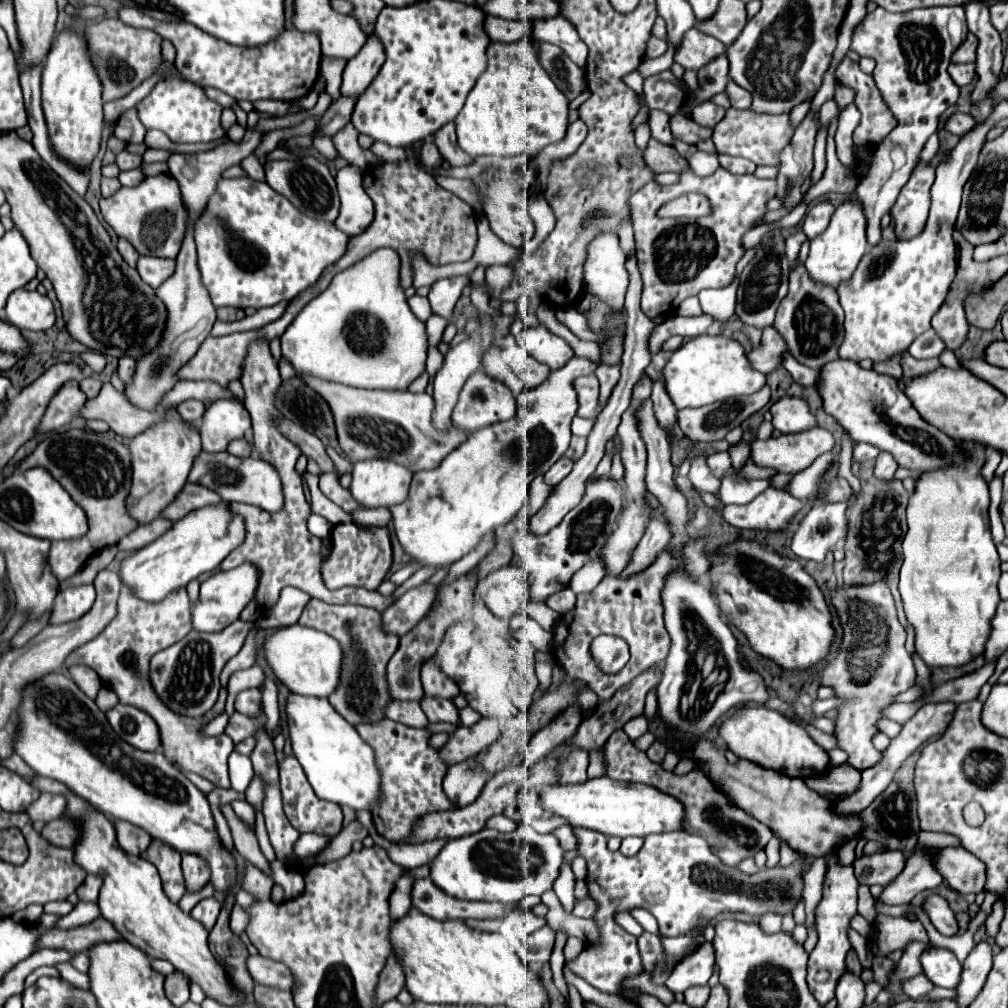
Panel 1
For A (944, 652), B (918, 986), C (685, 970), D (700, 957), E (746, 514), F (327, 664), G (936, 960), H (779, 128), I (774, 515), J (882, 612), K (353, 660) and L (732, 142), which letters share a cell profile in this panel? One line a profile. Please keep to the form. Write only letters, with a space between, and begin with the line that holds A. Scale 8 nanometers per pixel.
A
B
C D
E I
F
G
H L
J
K

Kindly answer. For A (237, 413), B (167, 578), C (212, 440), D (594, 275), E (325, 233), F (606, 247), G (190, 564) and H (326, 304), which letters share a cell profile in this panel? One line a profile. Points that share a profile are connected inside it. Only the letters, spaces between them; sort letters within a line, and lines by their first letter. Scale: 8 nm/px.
A C
B G
D F
E
H

